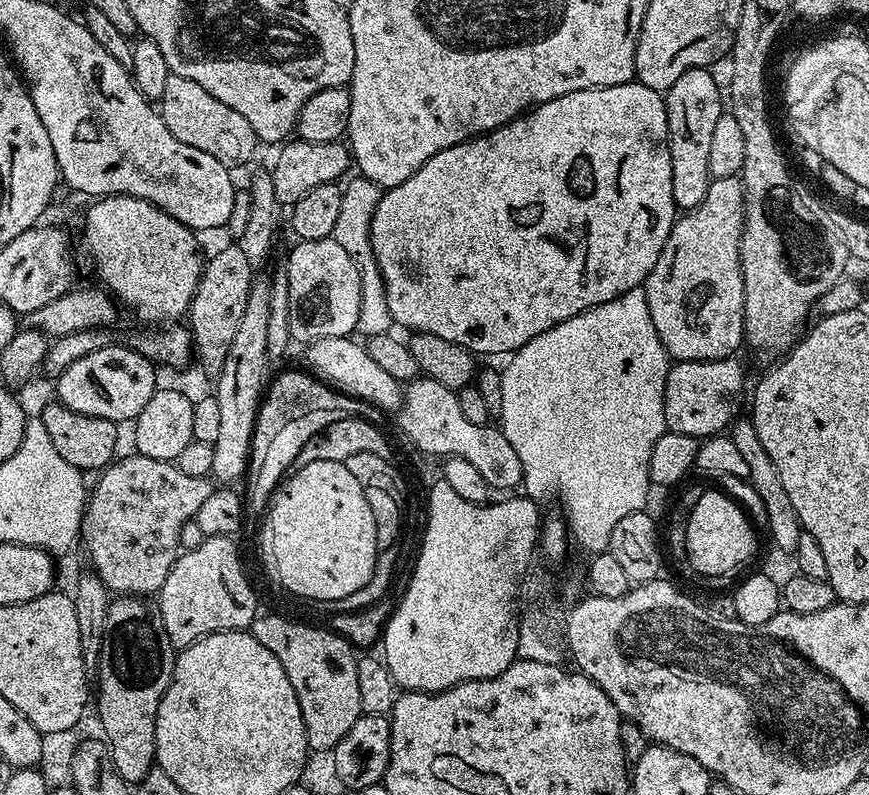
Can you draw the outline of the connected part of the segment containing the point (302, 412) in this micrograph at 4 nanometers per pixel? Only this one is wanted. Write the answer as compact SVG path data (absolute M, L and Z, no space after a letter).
M284 372L277 380L275 377L261 399L246 473L246 508L249 513L263 513L269 507L272 493L281 480L289 475L294 458L298 458L298 450L302 450L302 446L306 446L306 442L310 442L310 438L314 438L318 430L330 426L330 422L338 422L338 418L355 416L357 413L366 422L381 423L381 409L354 400L343 392L336 391L315 375L304 372Z

